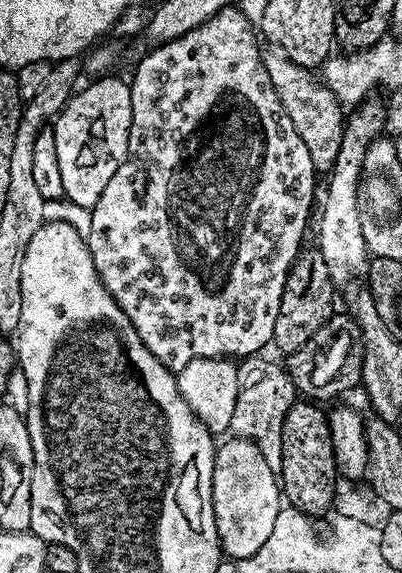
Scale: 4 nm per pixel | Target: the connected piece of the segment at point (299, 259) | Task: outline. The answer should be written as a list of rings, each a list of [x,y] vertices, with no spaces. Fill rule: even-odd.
[[[320,248],[308,249],[298,253],[296,259],[293,260],[279,307],[279,319],[275,319],[272,344],[277,345],[282,355],[306,348],[322,332],[320,329],[328,323],[329,316],[333,313],[335,282],[329,273]]]

